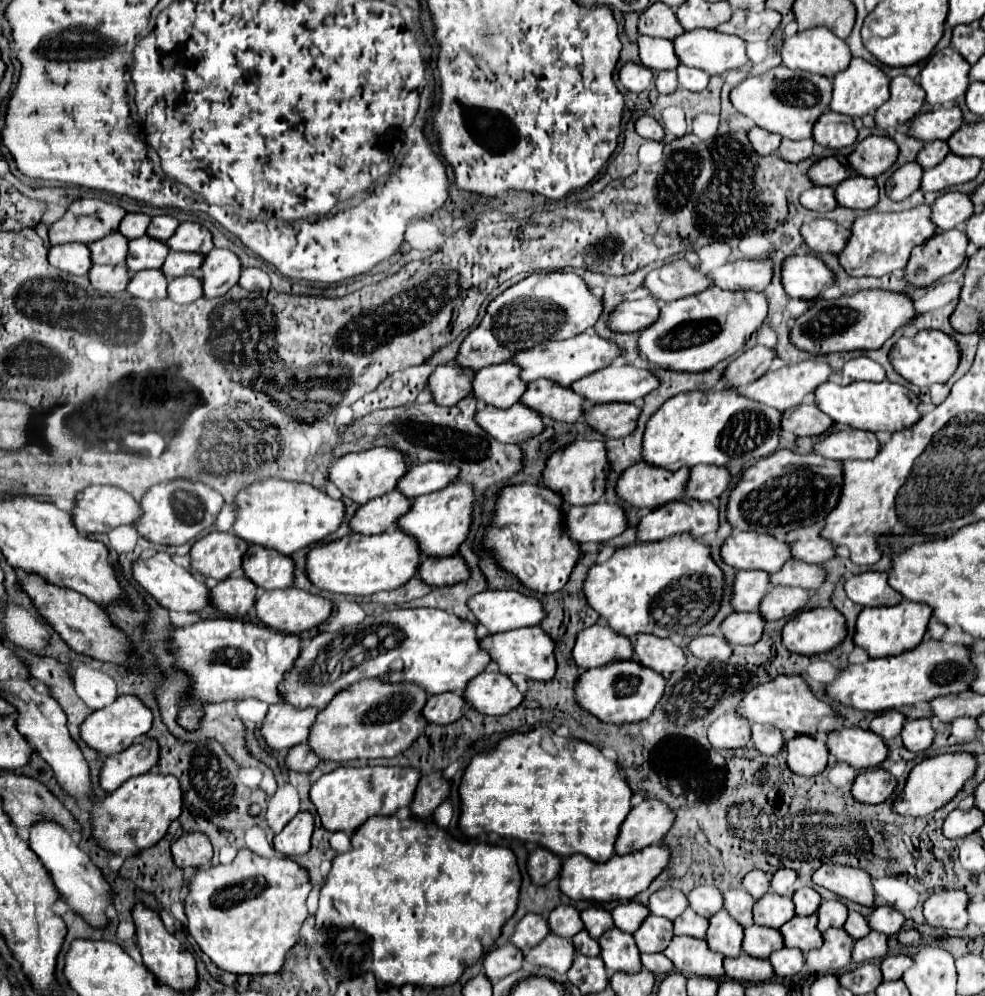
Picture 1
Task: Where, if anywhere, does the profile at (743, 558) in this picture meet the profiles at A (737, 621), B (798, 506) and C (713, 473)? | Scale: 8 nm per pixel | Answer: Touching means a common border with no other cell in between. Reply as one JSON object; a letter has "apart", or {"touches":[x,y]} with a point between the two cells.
{"A":"apart","B":{"touches":[760,533]},"C":"apart"}

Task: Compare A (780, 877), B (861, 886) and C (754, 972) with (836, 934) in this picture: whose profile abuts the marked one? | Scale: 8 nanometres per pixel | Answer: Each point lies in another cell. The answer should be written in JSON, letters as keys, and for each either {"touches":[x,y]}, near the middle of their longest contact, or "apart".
{"A":"apart","B":"apart","C":"apart"}

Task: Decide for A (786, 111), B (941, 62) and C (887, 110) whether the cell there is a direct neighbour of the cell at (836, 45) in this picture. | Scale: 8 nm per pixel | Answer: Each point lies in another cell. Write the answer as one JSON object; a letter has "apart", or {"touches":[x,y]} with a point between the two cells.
{"A":{"touches":[806,71]},"B":"apart","C":"apart"}

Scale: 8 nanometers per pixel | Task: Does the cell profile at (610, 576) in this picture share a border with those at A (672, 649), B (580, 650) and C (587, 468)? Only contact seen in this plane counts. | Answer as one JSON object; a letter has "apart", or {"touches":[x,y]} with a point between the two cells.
{"A":{"touches":[655,635]},"B":{"touches":[615,630]},"C":"apart"}

